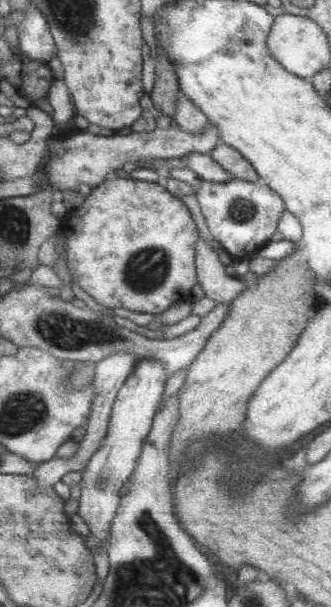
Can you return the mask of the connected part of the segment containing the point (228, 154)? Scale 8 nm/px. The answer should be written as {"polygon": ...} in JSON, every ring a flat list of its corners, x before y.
{"polygon":[[219,144,214,147,209,155,220,164,224,171,230,173,234,179,247,180,248,182,259,182,260,178,252,164,248,163,246,159,237,150,234,150,227,144]]}

